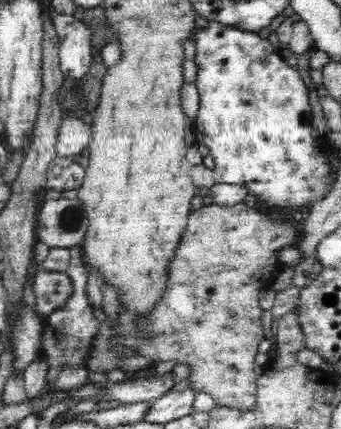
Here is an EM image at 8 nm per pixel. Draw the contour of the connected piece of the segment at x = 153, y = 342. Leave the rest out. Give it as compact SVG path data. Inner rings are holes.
M242 202L233 206L222 207L219 205L215 205L214 203L200 206L197 209L190 209L190 213L188 213L186 227L184 227L184 233L182 233L182 237L180 237L180 243L178 243L178 247L176 251L174 251L174 255L172 255L172 259L169 262L169 269L166 271L166 288L162 291L162 297L154 303L154 307L150 309L150 317L148 319L137 319L137 317L133 317L133 315L129 315L125 309L120 309L115 318L111 318L105 311L102 305L100 307L94 309L95 318L99 321L99 330L97 336L95 337L96 341L94 345L92 345L92 353L90 359L87 361L87 371L94 373L103 373L106 374L114 369L120 369L118 363L119 358L121 356L116 354L113 351L113 338L122 339L124 348L127 348L132 352L132 356L142 356L143 358L148 358L151 360L152 368L149 370L155 370L157 367L157 363L159 362L176 362L177 364L187 365L190 370L190 375L187 378L188 382L190 382L190 388L195 393L205 392L208 393L212 398L214 398L217 406L226 406L229 407L231 411L244 411L244 410L255 410L256 409L256 401L258 395L257 389L257 381L258 377L254 374L255 368L255 358L257 355L257 347L261 341L263 341L266 337L264 334L264 330L262 328L262 322L260 319L260 313L262 313L262 308L260 307L258 301L258 295L260 295L260 289L263 289L264 281L262 279L270 279L272 275L270 275L270 271L274 271L274 269L278 269L278 263L276 263L276 251L278 249L282 249L282 247L294 246L294 243L298 240L298 233L301 233L302 227L296 227L296 223L290 223L290 221L276 221L276 219L272 219L272 217L268 217L268 215L264 215L264 213L260 213L258 209L252 209L252 207L246 207L246 205ZM142 328L146 328L146 330L150 330L148 333L149 341L141 339L141 335L139 335L139 331Z

